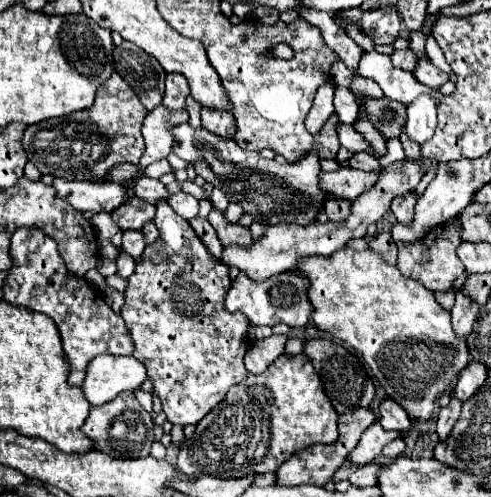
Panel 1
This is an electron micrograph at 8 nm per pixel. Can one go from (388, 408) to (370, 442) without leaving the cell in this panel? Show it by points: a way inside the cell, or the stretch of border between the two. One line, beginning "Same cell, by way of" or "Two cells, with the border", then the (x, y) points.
Two cells, with the border (377, 420), (378, 422), (380, 422), (384, 430), (398, 431), (400, 433)

